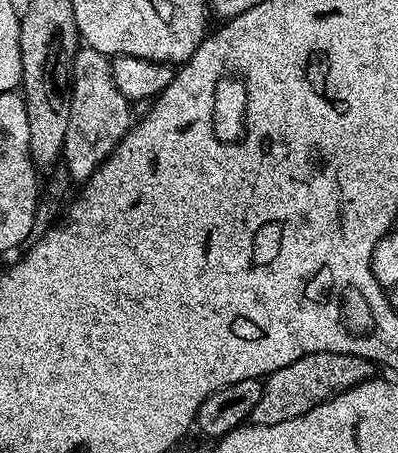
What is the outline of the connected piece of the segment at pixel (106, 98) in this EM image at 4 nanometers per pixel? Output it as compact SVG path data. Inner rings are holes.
M82 46L73 59L71 88L70 121L67 126L63 166L65 165L64 170L70 180L84 181L92 177L95 169L99 169L101 162L121 144L128 133L131 126L131 104L123 97L123 93L119 93L119 89L115 89L110 56L90 47Z

